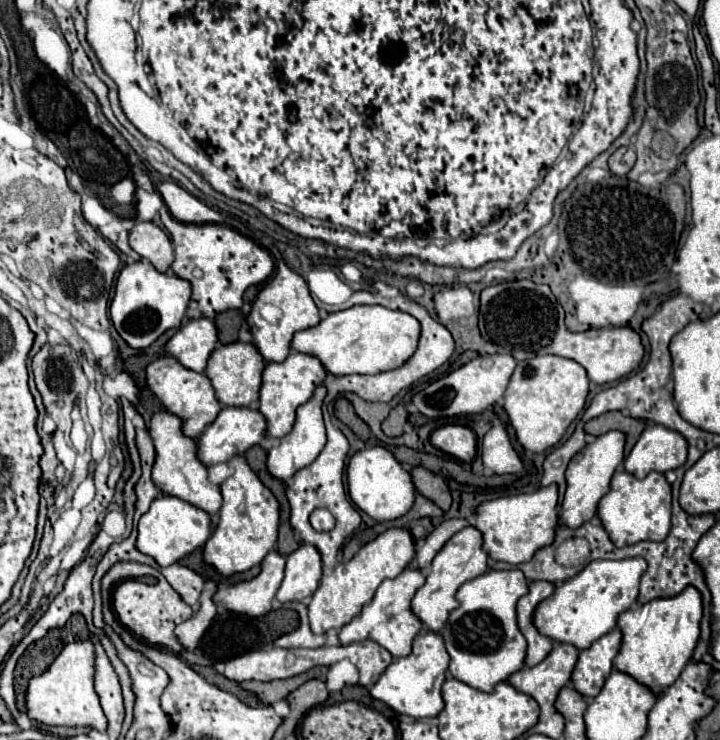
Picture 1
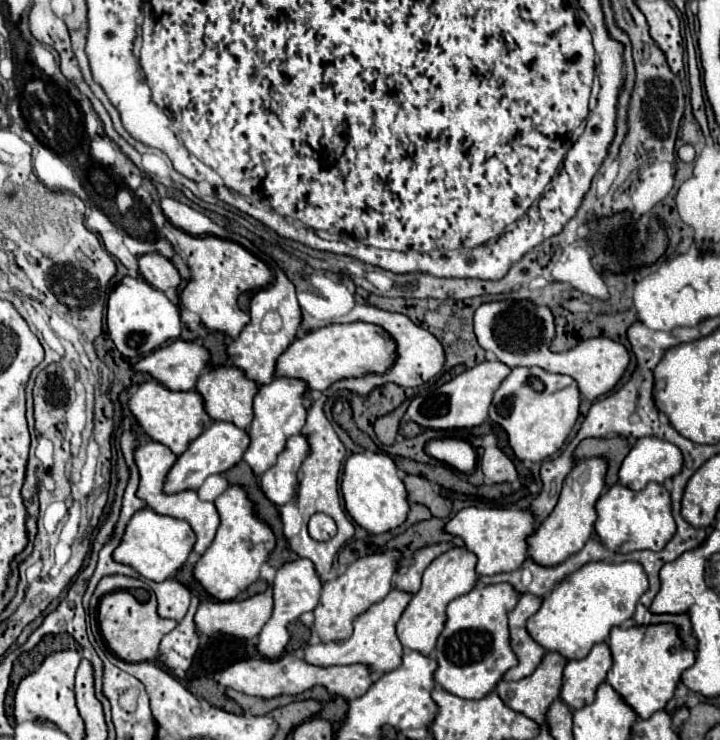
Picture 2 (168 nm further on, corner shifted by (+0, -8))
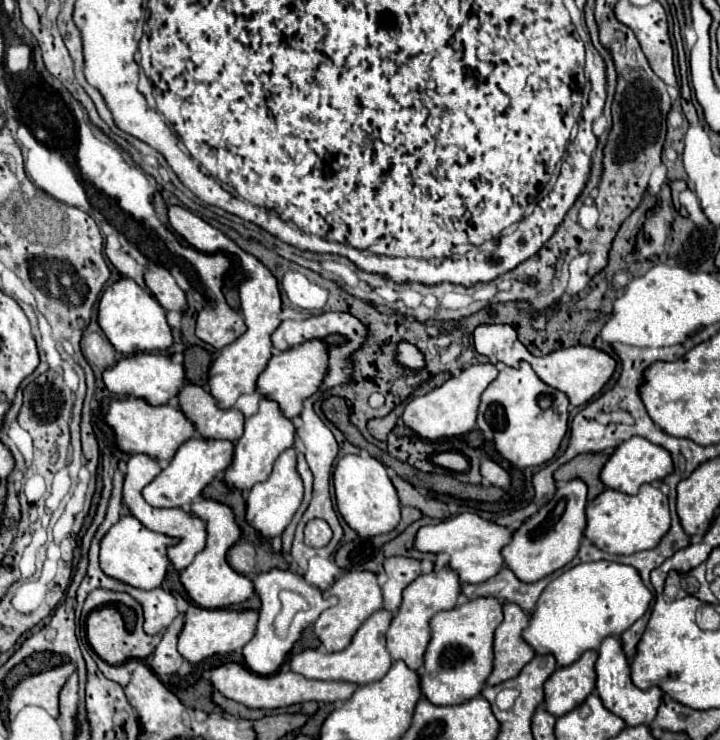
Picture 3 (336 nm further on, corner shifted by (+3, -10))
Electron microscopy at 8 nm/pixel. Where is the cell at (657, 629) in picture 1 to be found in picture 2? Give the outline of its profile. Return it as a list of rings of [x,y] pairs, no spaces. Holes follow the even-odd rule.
[[[640,624],[630,628],[614,626],[608,646],[612,650],[614,664],[606,682],[612,684],[612,688],[636,710],[640,718],[650,718],[672,700],[682,672],[696,660],[694,652],[684,646],[676,624]]]

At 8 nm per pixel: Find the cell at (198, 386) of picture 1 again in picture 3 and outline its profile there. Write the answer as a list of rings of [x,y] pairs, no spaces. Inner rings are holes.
[[[125,398],[113,400],[103,422],[113,430],[115,444],[125,454],[147,454],[155,458],[161,466],[169,464],[175,456],[177,448],[193,438],[195,426],[185,418],[185,414],[177,406],[149,406],[145,400],[139,398]]]

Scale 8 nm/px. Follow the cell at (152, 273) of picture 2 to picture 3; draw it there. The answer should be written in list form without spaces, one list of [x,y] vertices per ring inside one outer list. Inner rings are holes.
[[[151,266],[145,274],[145,284],[165,310],[175,310],[175,312],[187,310],[187,298],[183,290],[177,286],[175,278],[169,274],[169,270]]]

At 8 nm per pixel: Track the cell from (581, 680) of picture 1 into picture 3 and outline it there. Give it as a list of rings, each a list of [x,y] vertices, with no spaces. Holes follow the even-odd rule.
[[[587,650],[575,664],[557,668],[545,682],[545,708],[555,718],[577,708],[595,690],[597,652]]]

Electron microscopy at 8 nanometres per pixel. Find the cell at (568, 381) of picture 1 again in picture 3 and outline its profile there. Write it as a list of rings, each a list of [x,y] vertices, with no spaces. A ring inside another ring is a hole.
[[[523,362],[519,368],[501,366],[499,376],[481,394],[477,426],[483,432],[491,432],[497,452],[513,466],[541,466],[555,456],[567,432],[567,406],[567,396],[543,384],[527,362]]]

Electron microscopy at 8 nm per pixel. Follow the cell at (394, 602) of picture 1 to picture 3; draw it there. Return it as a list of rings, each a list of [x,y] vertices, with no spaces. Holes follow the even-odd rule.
[[[387,610],[371,614],[361,624],[351,644],[343,652],[329,654],[325,650],[303,650],[293,658],[289,658],[289,670],[293,670],[295,674],[303,674],[305,678],[311,678],[311,680],[337,680],[337,682],[351,682],[357,686],[365,686],[367,682],[377,682],[391,668],[391,656],[385,648],[385,632],[391,624],[391,618],[393,614]]]

